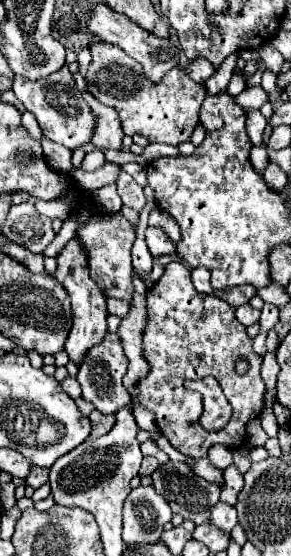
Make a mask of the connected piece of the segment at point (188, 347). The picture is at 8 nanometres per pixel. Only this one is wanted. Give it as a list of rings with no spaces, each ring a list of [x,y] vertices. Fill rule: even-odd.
[[[171,262],[157,284],[147,292],[147,326],[143,332],[143,358],[149,364],[149,374],[137,382],[137,400],[143,408],[155,414],[157,428],[167,436],[179,452],[203,458],[213,444],[239,448],[247,440],[245,424],[257,418],[265,408],[265,382],[261,378],[263,356],[253,352],[253,340],[243,324],[235,318],[235,308],[217,296],[203,296],[191,284],[191,270],[181,262]],[[239,358],[249,362],[245,374],[235,370]],[[213,376],[233,408],[233,418],[219,432],[207,432],[199,426],[201,394],[183,388],[183,380]]]

